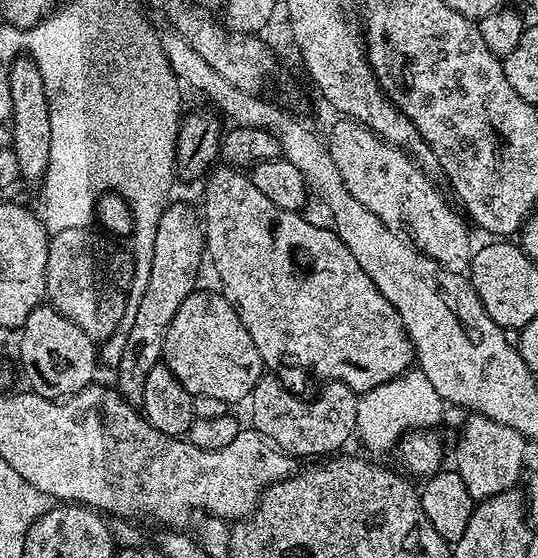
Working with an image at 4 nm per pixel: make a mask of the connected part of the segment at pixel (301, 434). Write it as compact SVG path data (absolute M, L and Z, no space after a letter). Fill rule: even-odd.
M262 377L251 391L250 426L284 455L331 457L338 452L335 451L338 447L346 445L347 438L355 435L359 395L353 389L349 389L349 385L327 381L320 386L323 388L320 389L316 399L298 399L293 392L286 391L275 379L278 378Z

